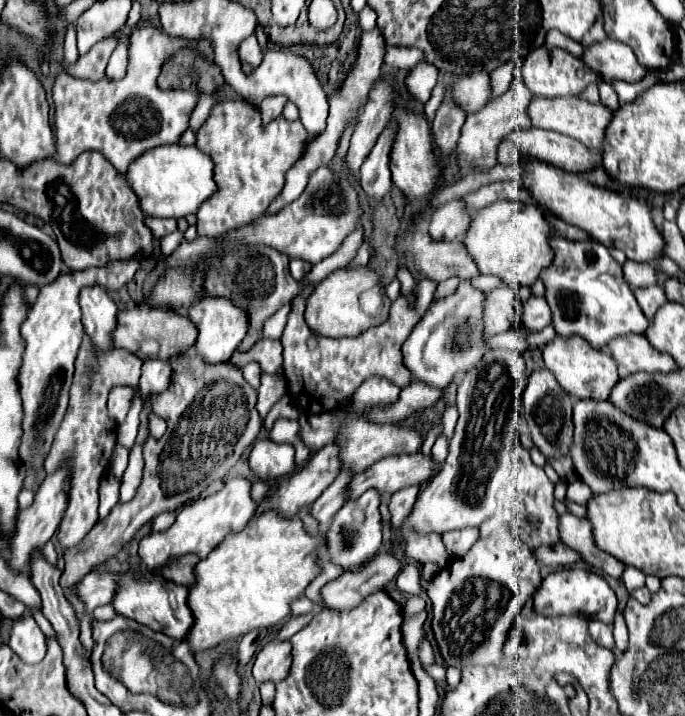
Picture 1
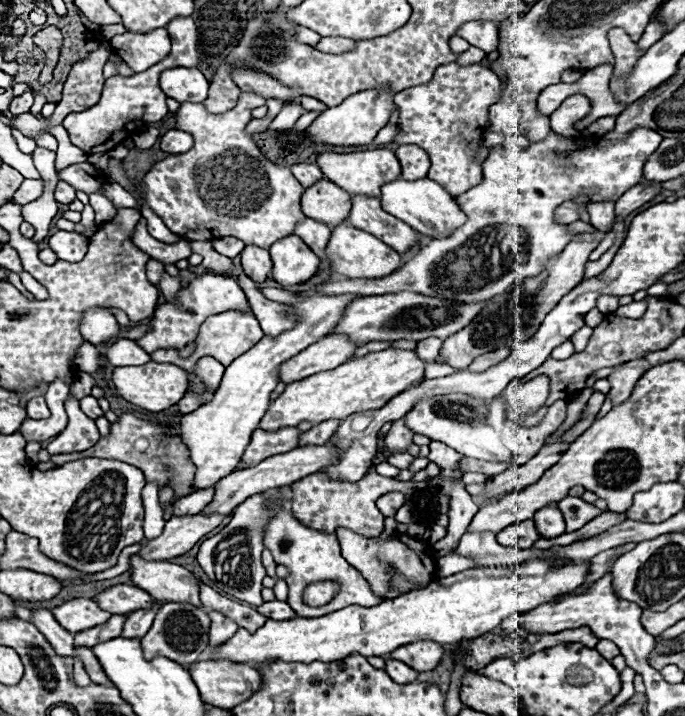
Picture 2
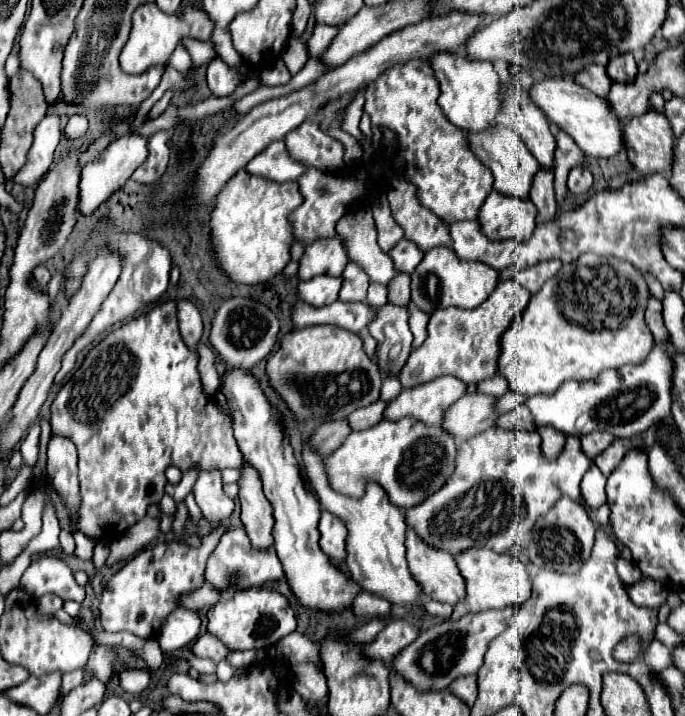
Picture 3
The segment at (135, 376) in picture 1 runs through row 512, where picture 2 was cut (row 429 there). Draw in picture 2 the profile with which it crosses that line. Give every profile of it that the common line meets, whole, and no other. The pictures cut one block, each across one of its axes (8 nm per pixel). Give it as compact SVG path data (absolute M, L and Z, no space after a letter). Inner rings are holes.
M68 400L66 402L66 414L68 414L68 426L64 432L48 444L50 454L70 454L70 452L82 452L88 450L92 444L98 442L100 434L92 418L88 418L80 406L78 400Z

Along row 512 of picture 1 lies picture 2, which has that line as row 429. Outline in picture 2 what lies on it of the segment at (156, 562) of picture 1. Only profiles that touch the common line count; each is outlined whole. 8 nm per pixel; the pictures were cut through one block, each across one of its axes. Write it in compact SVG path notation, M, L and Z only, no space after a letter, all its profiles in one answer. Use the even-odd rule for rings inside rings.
M314 290L304 292L304 296L306 298L302 302L292 304L300 316L300 322L292 330L282 332L278 338L264 336L246 354L242 354L230 366L226 366L224 382L220 382L220 386L216 388L212 402L200 406L192 414L182 416L180 438L182 438L182 444L190 448L190 462L196 466L194 490L210 488L220 478L228 476L228 472L236 470L252 432L258 428L264 412L268 410L270 392L278 384L276 372L280 364L296 356L296 352L302 352L304 348L308 348L308 344L314 344L316 340L324 338L338 324L346 304L356 300L356 296L352 294L322 296L322 294L316 294Z

